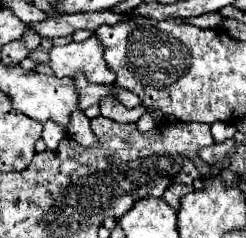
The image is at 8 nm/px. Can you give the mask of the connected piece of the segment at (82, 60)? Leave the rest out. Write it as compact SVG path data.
M92 36L84 42L70 42L66 46L54 46L50 50L50 62L48 66L52 68L54 76L62 78L62 76L76 76L76 72L84 72L86 80L92 84L110 84L116 80L116 74L106 66L104 58L102 58L102 44Z

